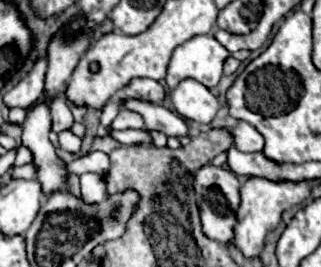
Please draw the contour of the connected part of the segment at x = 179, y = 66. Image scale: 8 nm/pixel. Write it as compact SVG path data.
M212 34L190 38L174 50L168 64L166 84L174 90L182 80L192 78L206 88L214 88L222 78L222 64L228 56L230 52L224 50Z

